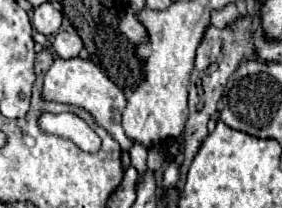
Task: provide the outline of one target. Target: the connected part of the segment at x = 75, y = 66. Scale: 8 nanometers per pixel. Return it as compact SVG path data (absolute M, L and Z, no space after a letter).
M54 58L54 64L48 68L44 74L44 88L42 88L42 98L44 100L54 100L54 102L64 102L64 104L74 104L82 106L90 114L94 114L96 122L104 126L122 146L124 152L132 148L132 140L126 138L120 120L122 120L122 110L126 108L126 96L124 92L110 80L102 69L91 60L82 58Z

